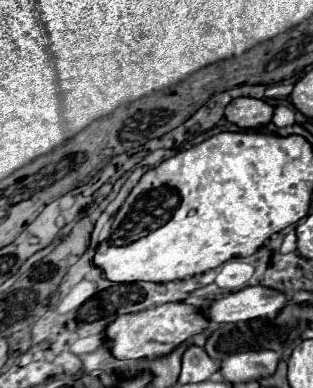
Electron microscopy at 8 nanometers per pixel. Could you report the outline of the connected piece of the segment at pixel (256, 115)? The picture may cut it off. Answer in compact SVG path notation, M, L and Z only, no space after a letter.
M239 97L229 103L225 109L227 121L233 121L241 129L257 127L261 123L269 123L273 117L273 107L269 107L263 99L251 99L251 97Z

